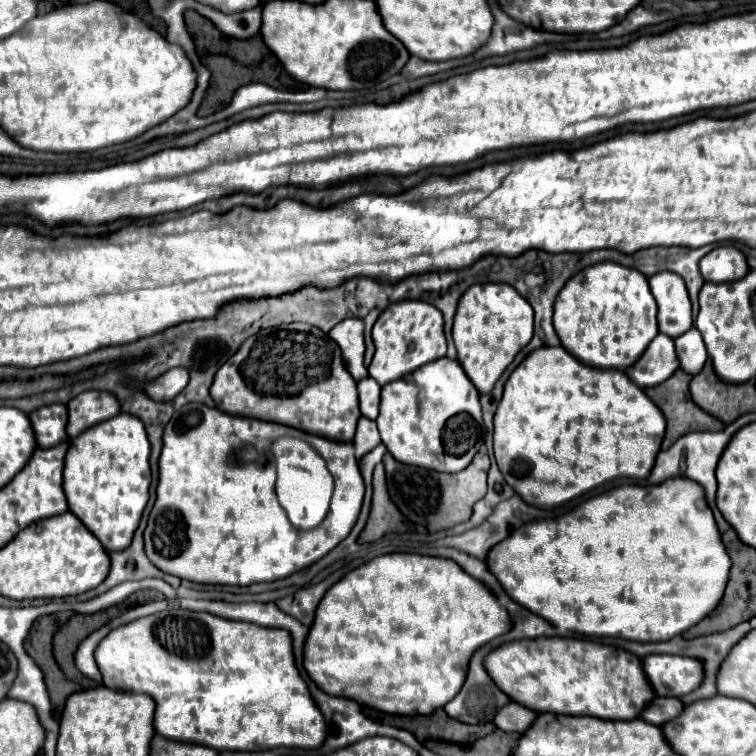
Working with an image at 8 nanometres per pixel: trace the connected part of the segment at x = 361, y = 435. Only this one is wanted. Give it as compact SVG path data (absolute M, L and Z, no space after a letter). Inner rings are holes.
M362 416L358 420L356 436L354 436L352 442L354 442L354 448L356 448L356 458L362 458L366 452L370 452L374 446L378 446L380 444L380 434L378 434L376 422Z

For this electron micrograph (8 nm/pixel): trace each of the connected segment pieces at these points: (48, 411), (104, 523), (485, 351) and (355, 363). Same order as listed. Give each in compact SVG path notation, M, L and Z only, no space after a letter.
M50 404L30 412L30 422L36 434L38 448L52 448L68 440L68 408L64 404Z
M126 412L88 428L70 440L64 466L64 492L70 510L102 542L106 552L130 546L148 502L150 440L138 416Z
M476 284L462 294L454 316L452 338L458 350L458 362L480 394L494 388L516 354L532 340L532 332L534 310L510 284Z
M358 318L342 320L338 326L330 330L330 336L340 346L342 358L352 378L366 378L368 370L364 366L364 322Z

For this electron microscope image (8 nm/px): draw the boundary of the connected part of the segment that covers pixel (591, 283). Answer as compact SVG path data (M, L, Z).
M600 262L574 274L554 304L554 328L562 346L592 368L626 370L658 334L656 300L646 276L616 262Z

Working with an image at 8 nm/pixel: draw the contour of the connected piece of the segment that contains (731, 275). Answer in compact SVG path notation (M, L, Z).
M720 246L700 260L700 274L706 282L730 282L746 276L746 256L734 246Z

